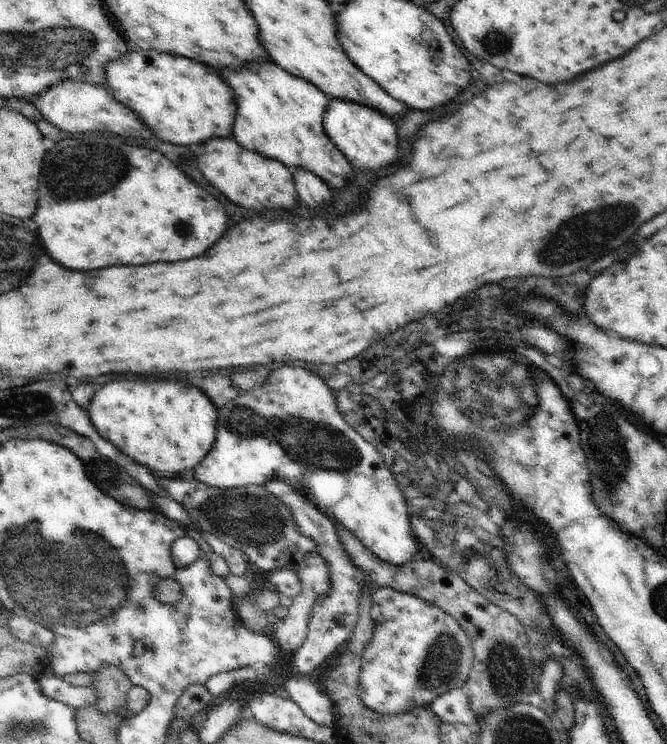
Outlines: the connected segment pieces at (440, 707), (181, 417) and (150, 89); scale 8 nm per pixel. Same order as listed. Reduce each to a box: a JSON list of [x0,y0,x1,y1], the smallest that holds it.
[[430,688,478,726],[88,380,217,478],[106,49,236,146]]

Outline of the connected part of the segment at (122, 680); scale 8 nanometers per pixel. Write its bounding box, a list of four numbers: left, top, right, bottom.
[90,665,133,713]

